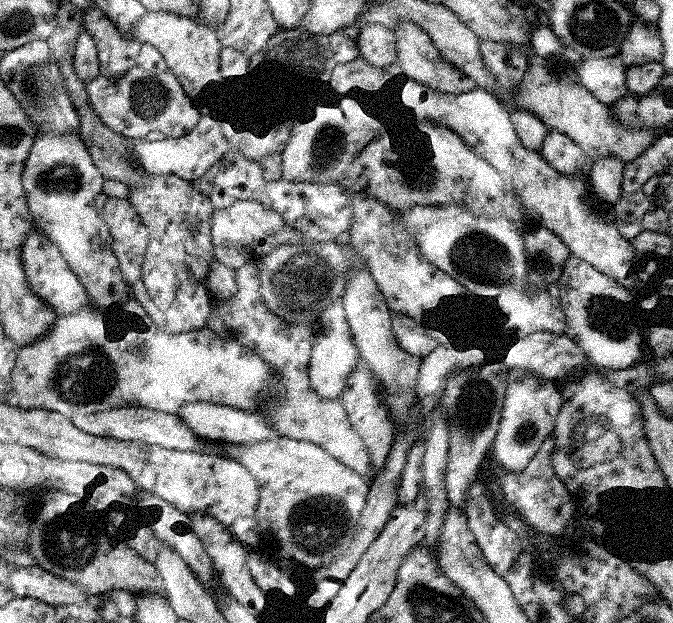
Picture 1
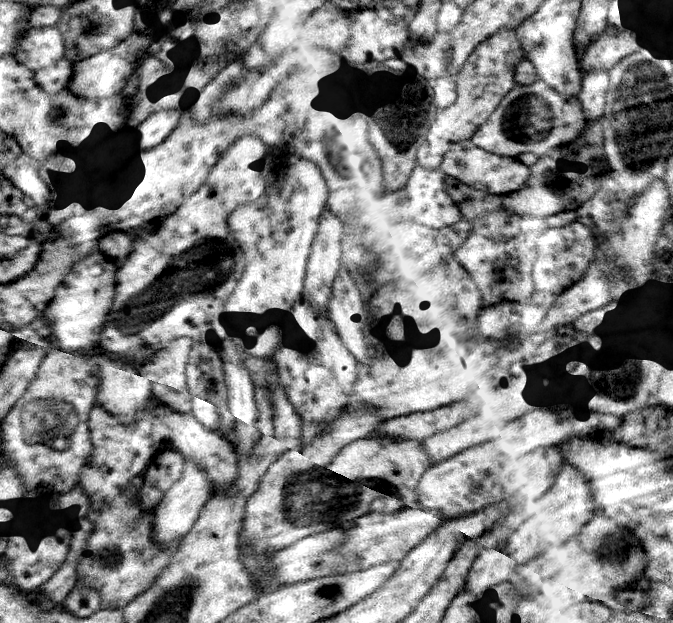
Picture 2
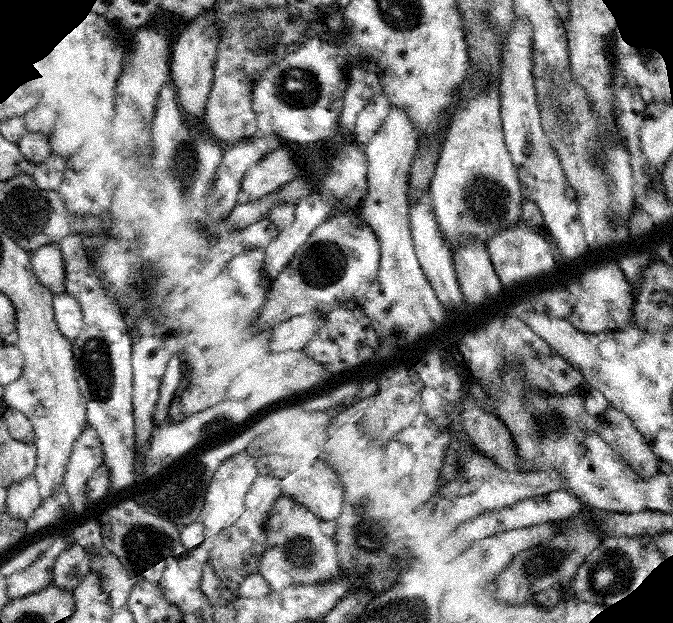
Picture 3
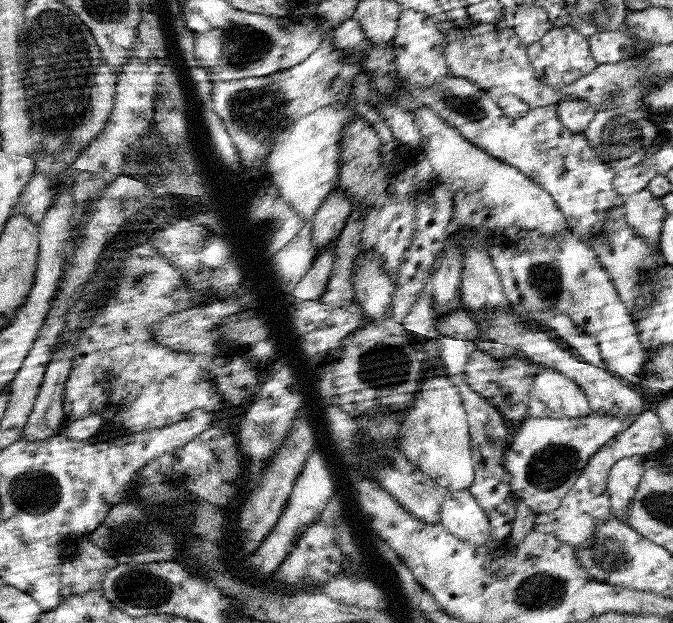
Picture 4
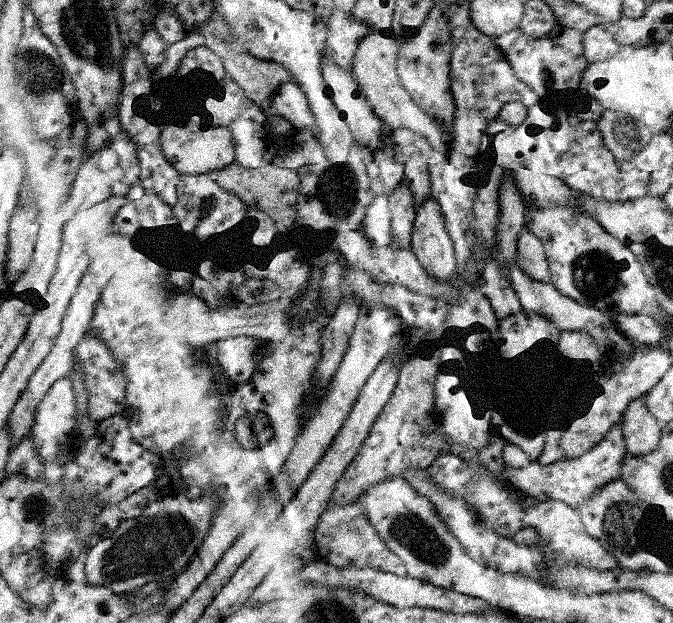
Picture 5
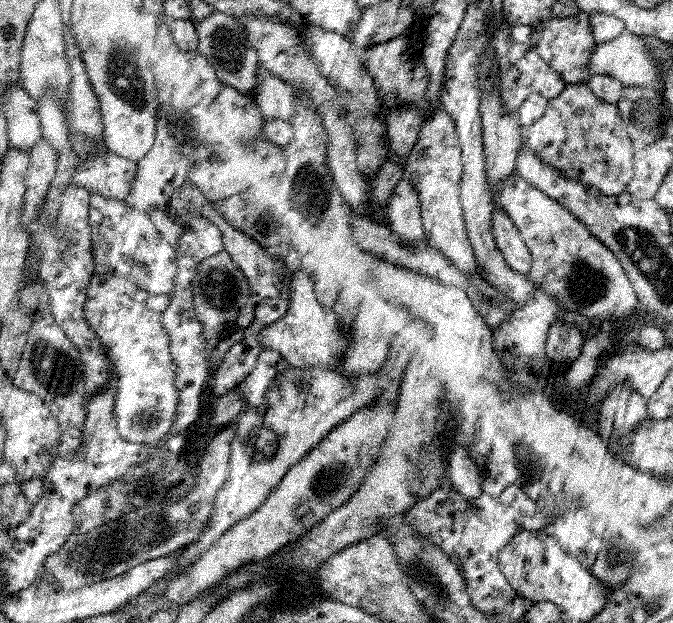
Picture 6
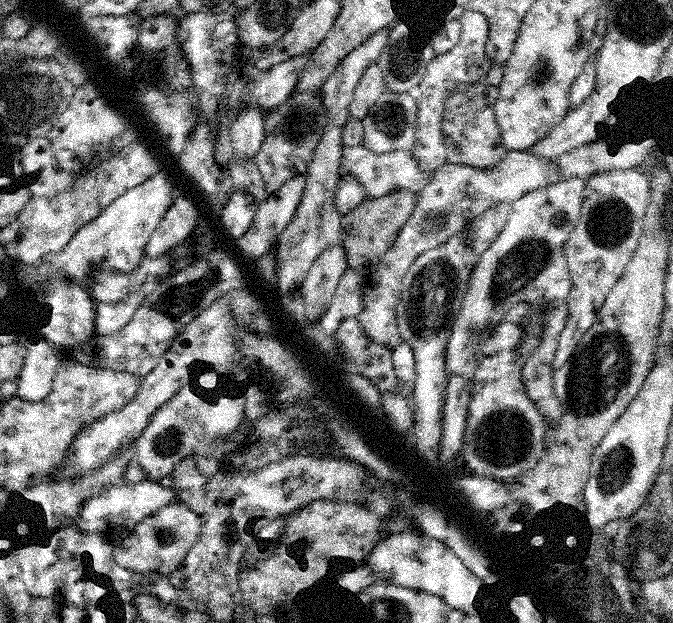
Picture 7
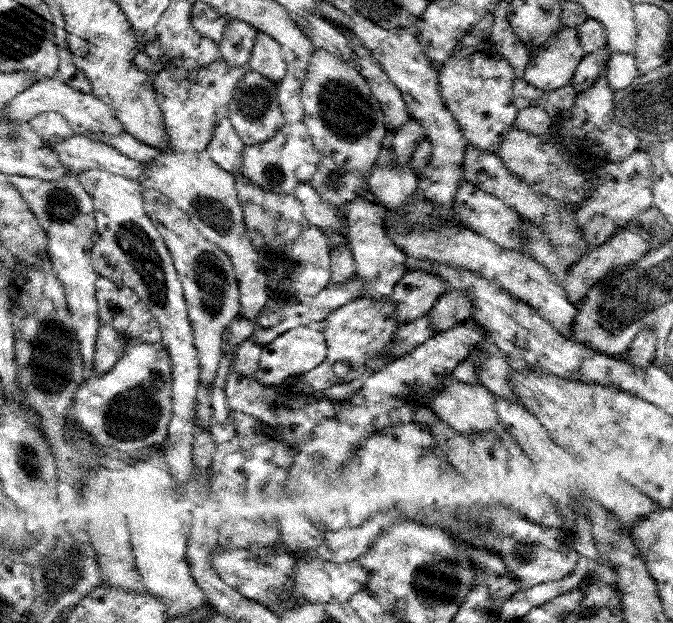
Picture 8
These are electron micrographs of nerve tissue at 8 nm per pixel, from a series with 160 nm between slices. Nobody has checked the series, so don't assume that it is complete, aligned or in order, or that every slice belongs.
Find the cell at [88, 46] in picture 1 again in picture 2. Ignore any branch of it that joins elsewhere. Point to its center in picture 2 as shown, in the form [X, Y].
[590, 99]

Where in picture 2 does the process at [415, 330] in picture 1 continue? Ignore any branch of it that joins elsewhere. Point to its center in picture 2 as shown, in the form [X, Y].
[263, 344]

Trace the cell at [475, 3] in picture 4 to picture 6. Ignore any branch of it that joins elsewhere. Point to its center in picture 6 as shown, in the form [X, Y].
[525, 0]

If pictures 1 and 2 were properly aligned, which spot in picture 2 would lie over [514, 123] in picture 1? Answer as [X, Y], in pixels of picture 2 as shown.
[172, 127]

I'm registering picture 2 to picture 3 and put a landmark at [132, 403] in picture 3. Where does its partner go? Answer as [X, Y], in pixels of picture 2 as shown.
[270, 97]

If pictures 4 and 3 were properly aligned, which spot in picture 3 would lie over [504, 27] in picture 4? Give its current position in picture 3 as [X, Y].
[11, 381]

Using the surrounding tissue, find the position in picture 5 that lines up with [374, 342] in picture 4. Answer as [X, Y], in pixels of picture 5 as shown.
[402, 319]

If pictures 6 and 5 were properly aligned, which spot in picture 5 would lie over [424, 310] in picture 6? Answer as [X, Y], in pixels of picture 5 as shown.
[449, 310]

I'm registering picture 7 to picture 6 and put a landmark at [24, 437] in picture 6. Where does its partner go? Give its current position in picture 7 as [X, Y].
[631, 449]

